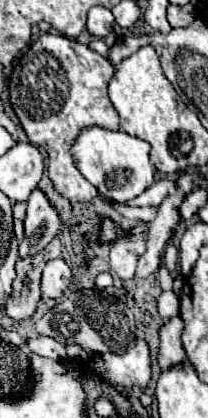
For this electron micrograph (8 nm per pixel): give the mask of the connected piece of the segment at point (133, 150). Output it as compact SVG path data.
M86 126L76 136L70 154L76 162L76 168L80 174L98 188L100 194L110 196L116 202L128 202L136 196L140 196L146 188L154 184L156 168L148 158L150 144L130 136L122 130L106 130L100 126Z

